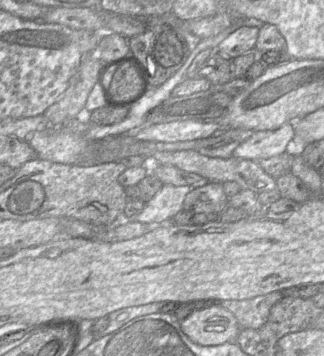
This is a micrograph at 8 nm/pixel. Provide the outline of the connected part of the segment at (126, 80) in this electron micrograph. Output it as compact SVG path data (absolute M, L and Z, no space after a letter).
M131 62L123 63L116 68L110 81L112 71L113 66L106 71L103 78L103 85L108 88L110 96L116 101L134 101L144 86L139 69Z

